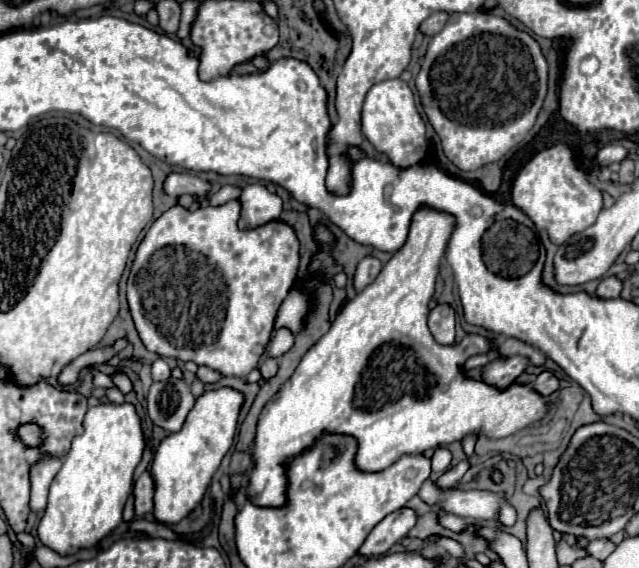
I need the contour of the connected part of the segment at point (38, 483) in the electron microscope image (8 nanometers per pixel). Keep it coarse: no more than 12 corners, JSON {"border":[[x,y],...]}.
{"border":[[54,457],[30,469],[30,507],[46,507],[50,483],[62,467]]}

